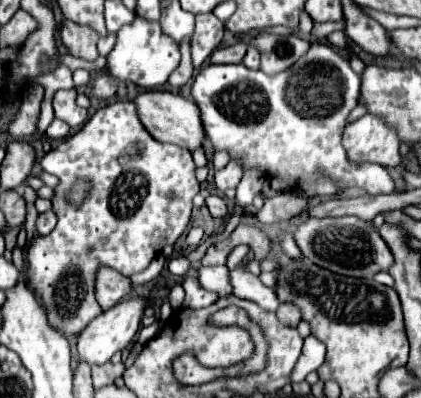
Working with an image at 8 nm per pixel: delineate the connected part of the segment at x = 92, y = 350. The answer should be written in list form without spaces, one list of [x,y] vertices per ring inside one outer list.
[[[128,298],[126,302],[120,302],[116,304],[114,308],[102,312],[98,318],[94,318],[86,330],[82,330],[82,334],[78,336],[78,358],[90,366],[102,366],[104,362],[110,362],[110,358],[116,354],[116,352],[122,352],[124,348],[132,346],[134,342],[134,336],[140,328],[140,320],[142,320],[142,314],[144,314],[144,308],[146,308],[146,302],[142,298]]]

